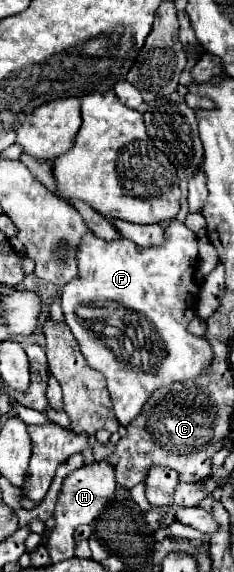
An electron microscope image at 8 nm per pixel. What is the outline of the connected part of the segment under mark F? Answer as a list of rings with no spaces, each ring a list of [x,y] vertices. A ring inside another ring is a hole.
[[[172,221],[164,229],[164,243],[158,247],[138,247],[136,243],[120,237],[120,239],[100,239],[92,233],[84,233],[80,237],[78,247],[78,275],[70,283],[66,283],[62,291],[62,309],[68,327],[72,329],[80,351],[88,365],[100,373],[104,373],[108,381],[108,393],[112,399],[114,413],[120,425],[136,419],[146,403],[146,399],[154,393],[154,389],[186,381],[198,377],[212,359],[212,347],[204,337],[194,337],[188,333],[188,323],[196,317],[194,301],[198,299],[198,285],[194,281],[194,269],[198,261],[198,237],[182,223]],[[130,311],[130,323],[126,323],[124,313]]]

